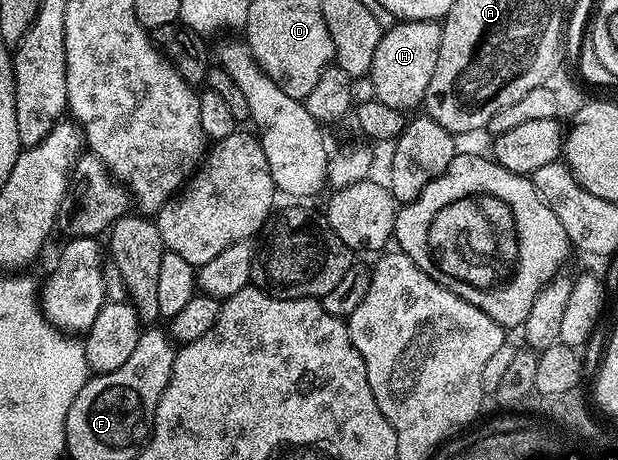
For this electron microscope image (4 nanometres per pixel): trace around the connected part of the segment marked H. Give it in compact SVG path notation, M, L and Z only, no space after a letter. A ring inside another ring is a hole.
M399 20L389 26L372 55L368 81L374 84L373 96L380 103L401 111L409 111L417 105L419 108L426 100L428 83L432 83L432 71L436 71L441 38L442 26L438 21Z

